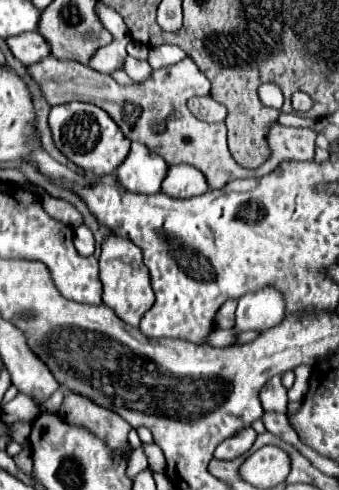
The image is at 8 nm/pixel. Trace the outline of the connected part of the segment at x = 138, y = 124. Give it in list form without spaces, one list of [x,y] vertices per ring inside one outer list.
[[[45,57],[27,67],[29,75],[37,81],[45,101],[49,105],[59,105],[67,101],[85,101],[105,109],[129,141],[143,143],[149,151],[161,155],[167,165],[187,163],[197,167],[205,177],[211,189],[221,189],[225,183],[243,177],[263,177],[277,169],[281,161],[313,161],[315,155],[315,131],[313,129],[295,129],[285,125],[271,125],[267,135],[271,147],[271,159],[259,169],[239,167],[229,149],[227,149],[227,127],[209,125],[199,121],[187,107],[187,99],[195,95],[209,95],[209,81],[197,69],[197,65],[185,57],[183,61],[151,71],[145,81],[119,85],[109,75],[95,73],[91,67],[77,61],[61,61],[55,57]]]

